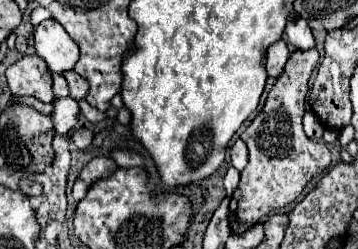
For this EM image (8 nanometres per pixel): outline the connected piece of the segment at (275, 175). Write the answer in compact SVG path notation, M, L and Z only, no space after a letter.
M309 49L309 51L295 51L291 53L283 73L277 77L273 89L269 91L269 97L265 101L263 111L251 121L251 125L245 129L243 133L243 141L249 149L249 163L247 167L241 171L241 183L235 189L233 197L231 197L231 233L245 233L249 227L253 227L255 223L259 223L267 213L271 213L277 207L289 205L291 201L295 201L303 187L319 173L325 171L331 163L331 153L325 147L323 141L313 141L303 133L303 113L305 113L305 99L307 99L307 91L309 91L309 77L313 73L313 69L317 67L319 61L319 53L317 49Z

